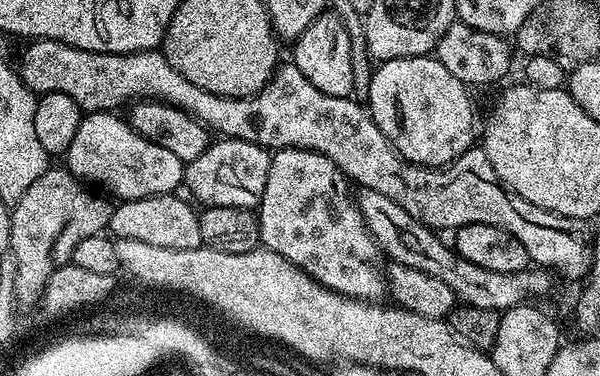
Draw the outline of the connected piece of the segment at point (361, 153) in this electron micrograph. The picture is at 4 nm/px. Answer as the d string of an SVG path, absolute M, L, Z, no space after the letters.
M30 40L27 45L16 71L35 94L68 94L86 114L118 110L127 102L162 100L195 116L211 133L232 140L247 140L267 150L303 148L319 152L340 169L347 181L354 183L355 180L361 189L379 191L392 198L412 218L433 230L457 230L469 224L487 223L490 228L502 228L520 242L550 242L550 230L566 234L564 230L578 228L583 223L532 206L532 202L520 198L520 194L510 188L503 190L502 202L496 200L492 188L488 190L484 180L474 174L474 146L443 168L425 168L423 164L406 160L390 145L380 126L376 126L358 100L320 94L292 62L283 63L256 95L232 98L192 86L188 78L168 66L166 57L158 50L89 52L55 40Z

